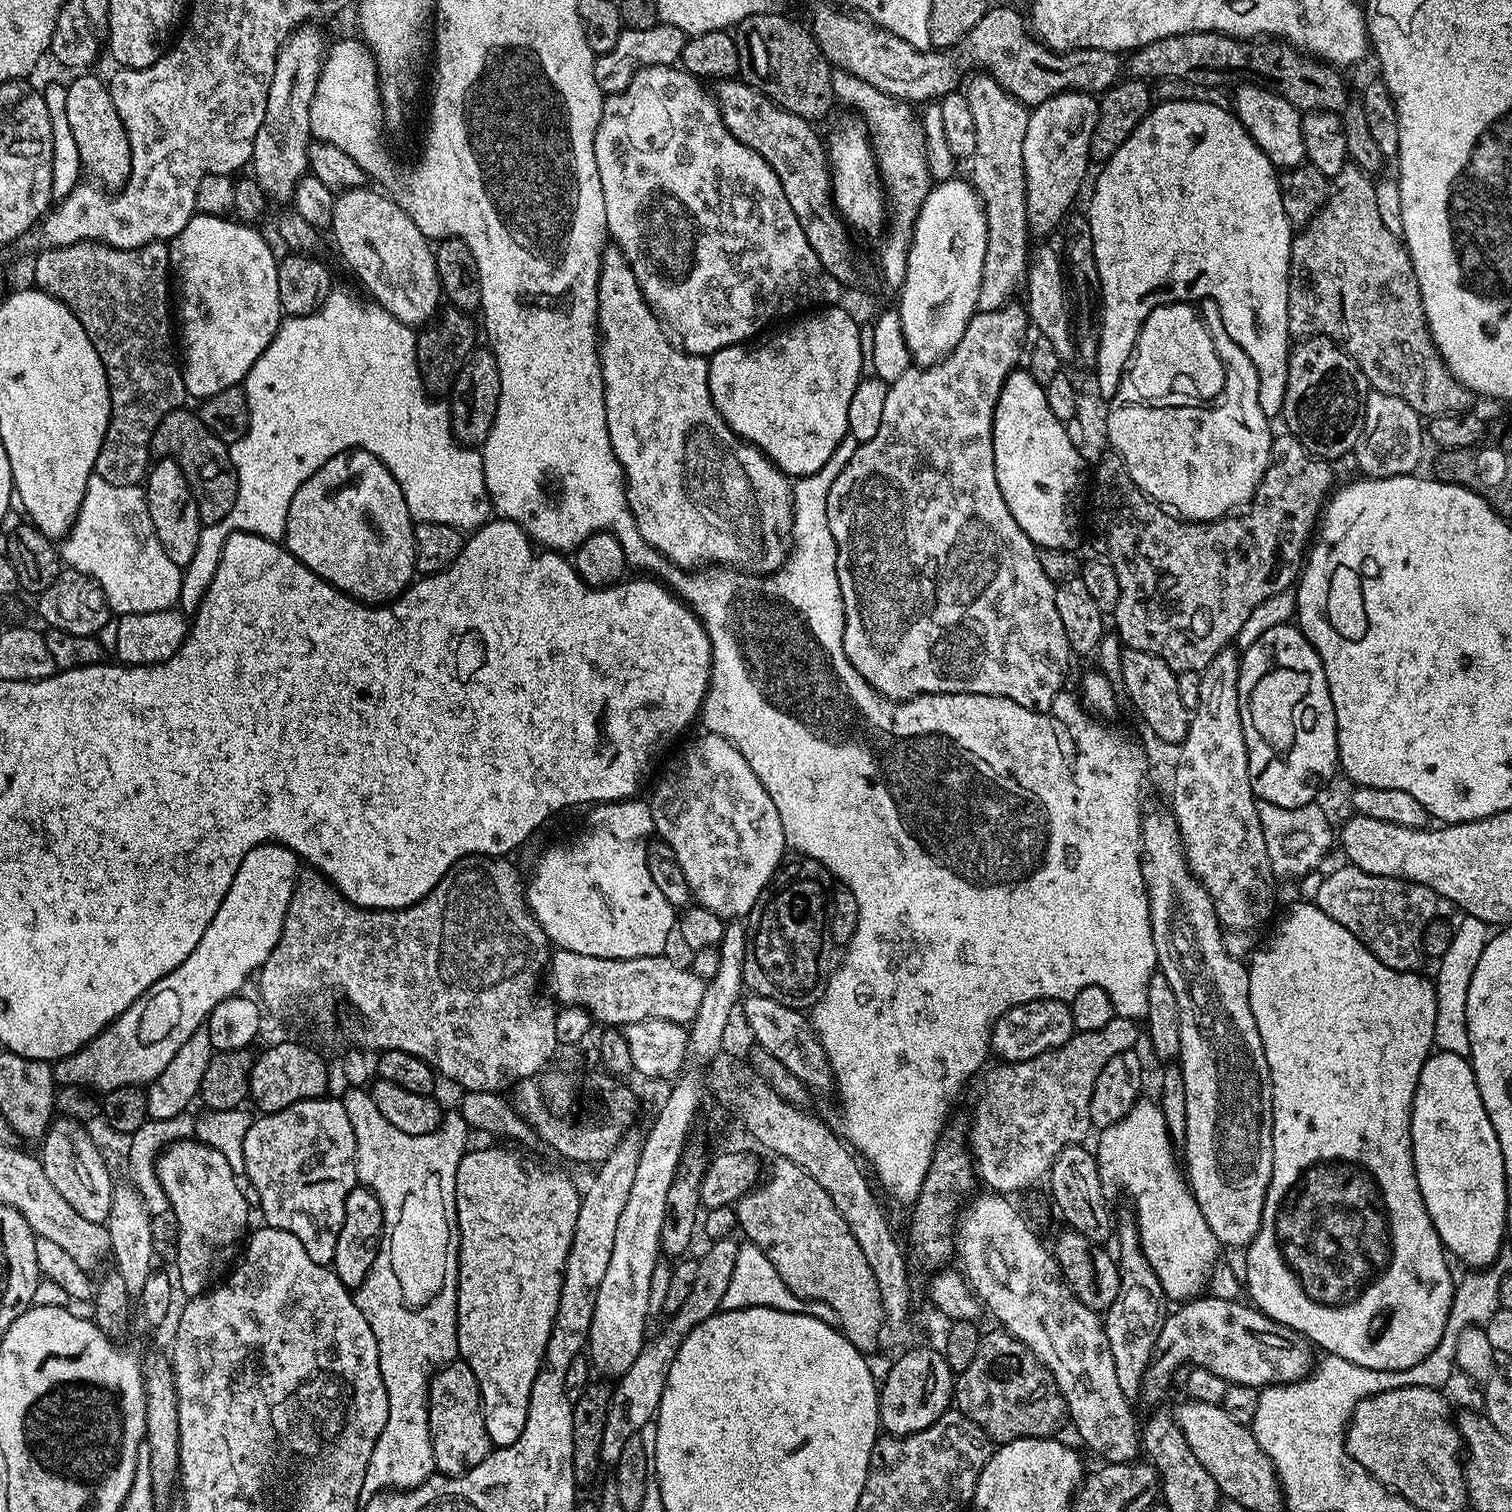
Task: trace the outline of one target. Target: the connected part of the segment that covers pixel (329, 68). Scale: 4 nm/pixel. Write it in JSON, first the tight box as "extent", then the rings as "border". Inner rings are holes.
{"extent":[310,39,380,147],"border":[[[341,39],[332,46],[336,52],[333,52],[332,60],[321,65],[314,98],[310,102],[311,132],[319,143],[340,147],[346,146],[346,142],[354,142],[364,130],[376,128],[380,98],[376,66],[364,42],[357,40],[354,44],[346,44]],[[344,88],[348,88],[348,92],[344,92]]]}

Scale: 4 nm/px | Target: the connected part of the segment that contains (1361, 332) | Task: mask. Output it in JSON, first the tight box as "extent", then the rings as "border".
{"extent":[1288,167,1474,418],"border":[[[1355,167],[1354,171],[1348,172],[1348,176],[1337,176],[1334,180],[1334,191],[1329,195],[1328,201],[1320,209],[1320,213],[1305,226],[1299,229],[1300,244],[1296,244],[1296,264],[1292,264],[1292,281],[1289,282],[1289,294],[1291,299],[1290,310],[1288,311],[1288,332],[1332,332],[1332,336],[1340,336],[1340,340],[1345,340],[1348,348],[1358,357],[1358,363],[1362,366],[1362,371],[1366,371],[1370,382],[1378,386],[1380,392],[1385,392],[1391,396],[1402,398],[1402,402],[1409,404],[1421,417],[1431,418],[1434,416],[1447,416],[1449,414],[1464,414],[1469,411],[1468,408],[1474,399],[1474,393],[1471,388],[1460,383],[1452,371],[1444,364],[1440,357],[1440,352],[1436,349],[1436,344],[1432,340],[1432,331],[1428,329],[1428,319],[1424,316],[1424,303],[1422,294],[1418,286],[1418,278],[1414,274],[1412,259],[1408,256],[1408,249],[1402,243],[1401,238],[1395,237],[1386,230],[1385,223],[1381,221],[1381,215],[1378,214],[1377,199],[1375,197],[1376,184],[1368,176],[1360,180],[1365,173]]]}

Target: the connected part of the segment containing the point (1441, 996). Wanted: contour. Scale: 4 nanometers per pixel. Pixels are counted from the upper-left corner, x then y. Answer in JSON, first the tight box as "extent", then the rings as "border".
{"extent":[1434,914,1490,1057],"border":[[[1467,914],[1459,917],[1460,928],[1453,931],[1450,950],[1439,957],[1440,969],[1436,972],[1436,1017],[1434,1018],[1434,1044],[1439,1051],[1471,1057],[1474,1038],[1468,1032],[1466,1022],[1466,994],[1470,990],[1470,978],[1474,974],[1474,966],[1478,966],[1478,958],[1482,958],[1482,950],[1486,950],[1486,942],[1490,935],[1490,926],[1482,918],[1474,918]]]}

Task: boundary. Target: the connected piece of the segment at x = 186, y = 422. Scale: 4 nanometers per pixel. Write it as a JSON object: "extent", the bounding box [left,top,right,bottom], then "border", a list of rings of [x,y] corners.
{"extent":[150,406,239,525],"border":[[[181,406],[165,414],[152,436],[150,448],[157,457],[171,458],[178,462],[192,491],[202,501],[201,525],[216,525],[230,514],[230,510],[233,510],[235,499],[238,498],[239,480],[232,465],[229,445],[223,444],[200,421],[195,411],[187,412],[186,409],[187,407]]]}

